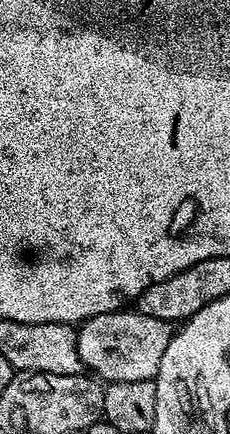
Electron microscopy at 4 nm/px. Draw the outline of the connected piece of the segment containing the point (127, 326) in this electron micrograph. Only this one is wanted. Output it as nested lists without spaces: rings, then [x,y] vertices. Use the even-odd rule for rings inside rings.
[[[138,309],[101,313],[84,319],[77,327],[77,353],[92,376],[107,383],[154,380],[161,369],[161,357],[169,349],[173,327],[168,320],[143,315]]]

